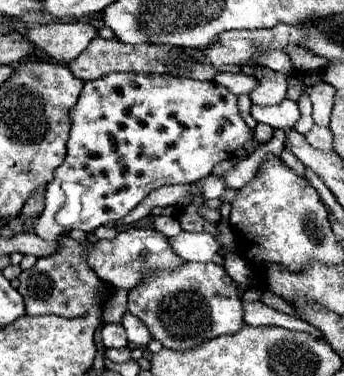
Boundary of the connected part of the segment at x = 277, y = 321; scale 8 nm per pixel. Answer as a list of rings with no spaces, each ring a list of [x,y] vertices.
[[[244,302],[244,322],[250,326],[280,326],[280,328],[288,328],[288,330],[302,330],[308,332],[316,338],[322,338],[322,332],[316,330],[314,326],[310,326],[308,322],[290,316],[290,314],[282,314],[270,306],[266,306],[264,302]]]

